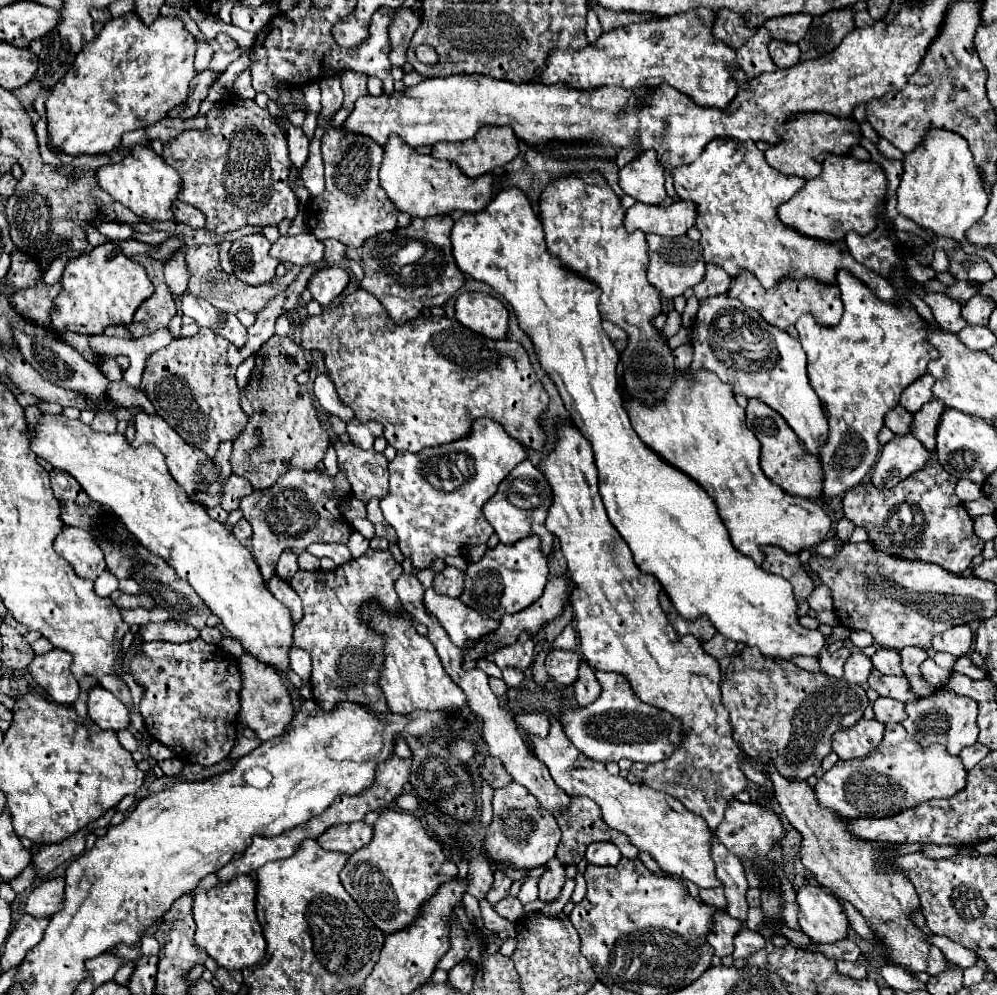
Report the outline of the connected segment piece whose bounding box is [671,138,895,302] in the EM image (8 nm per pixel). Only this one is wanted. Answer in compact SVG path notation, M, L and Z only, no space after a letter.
M717 138L711 140L703 154L689 166L671 168L673 186L681 200L691 200L697 206L695 226L701 232L703 258L707 264L721 266L729 276L749 270L757 280L771 288L785 276L817 278L821 282L835 282L839 268L847 268L855 278L865 282L881 300L893 302L895 290L891 284L859 264L843 242L821 242L785 228L777 218L777 206L791 200L803 186L803 178L783 176L771 168L765 154L755 142Z

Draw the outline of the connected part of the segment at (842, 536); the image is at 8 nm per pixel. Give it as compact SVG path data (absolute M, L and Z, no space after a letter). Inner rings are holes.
M843 518L839 524L837 524L837 536L839 536L839 542L841 544L847 544L849 542L849 536L851 536L851 532L853 532L853 524L851 522L847 522L847 518Z

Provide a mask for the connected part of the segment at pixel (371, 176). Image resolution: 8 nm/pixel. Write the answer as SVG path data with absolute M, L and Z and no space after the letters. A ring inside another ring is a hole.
M335 128L335 130L325 132L321 140L321 150L323 150L323 162L325 162L325 192L311 200L309 232L315 234L317 240L335 238L349 248L361 248L363 240L373 238L375 234L385 232L385 230L395 230L399 212L387 198L385 190L379 186L379 176L377 176L381 160L383 160L383 148L367 136L355 136L355 134L343 136L341 130Z

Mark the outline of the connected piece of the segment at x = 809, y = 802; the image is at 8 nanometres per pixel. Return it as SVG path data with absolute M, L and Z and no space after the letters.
M771 766L771 780L775 786L775 800L783 808L785 818L797 828L803 836L801 842L801 860L803 866L809 868L817 882L829 888L835 896L851 902L871 924L877 936L887 946L889 954L887 962L897 964L909 972L927 972L929 976L937 976L949 968L949 960L943 952L925 942L925 934L909 920L909 914L919 908L919 896L913 890L909 878L899 872L889 874L887 870L875 868L877 860L889 860L893 856L879 854L877 842L861 842L855 836L847 834L847 824L843 818L827 808L821 808L815 790L807 782L789 782Z

